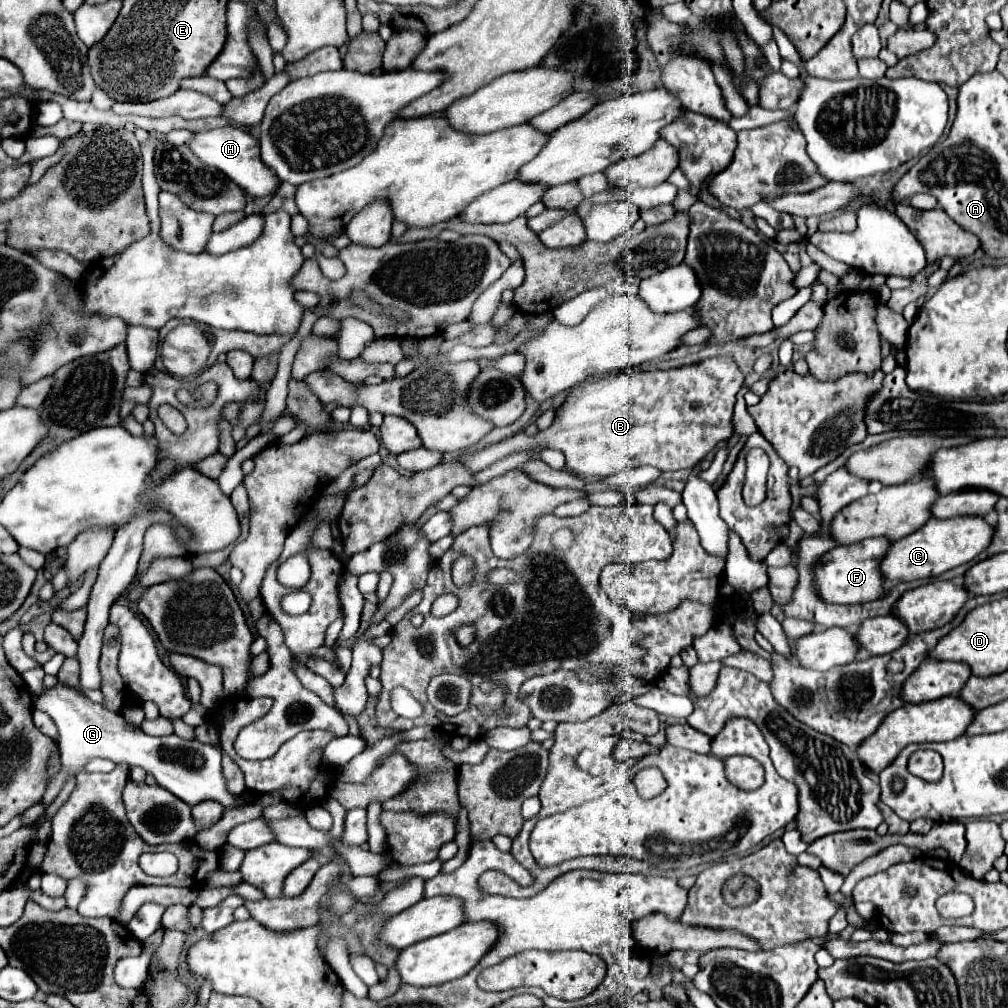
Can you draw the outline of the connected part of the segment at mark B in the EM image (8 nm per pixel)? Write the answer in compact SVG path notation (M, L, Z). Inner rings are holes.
M710 358L710 360L704 360L702 364L684 366L684 368L666 370L666 372L608 374L598 380L590 380L580 386L574 386L568 392L568 398L564 400L564 404L556 410L554 424L548 430L538 432L536 436L526 436L524 432L514 434L502 442L496 442L484 450L478 450L466 456L460 462L468 466L470 472L480 472L488 468L492 462L512 452L530 450L538 444L546 444L554 450L564 452L566 468L570 472L584 474L584 476L608 478L608 476L614 476L638 466L656 466L660 470L692 468L718 442L728 440L734 434L732 414L734 414L736 394L740 392L742 382L744 382L744 376L732 358Z

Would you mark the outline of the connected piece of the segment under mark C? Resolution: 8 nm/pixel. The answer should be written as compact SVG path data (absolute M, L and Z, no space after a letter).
M956 516L956 518L930 518L920 530L914 534L892 542L886 558L882 560L882 576L886 576L888 582L912 582L912 580L928 580L938 578L942 572L958 568L970 560L974 560L980 552L984 552L992 536L996 532L996 526L990 524L982 516Z

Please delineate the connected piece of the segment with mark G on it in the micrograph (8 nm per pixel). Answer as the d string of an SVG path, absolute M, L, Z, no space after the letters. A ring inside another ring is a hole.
M60 680L56 686L48 688L38 698L34 708L46 712L54 720L60 732L58 748L60 748L62 768L48 784L48 790L42 798L42 802L46 804L50 804L58 796L66 778L78 774L86 766L86 762L90 762L92 758L106 758L106 760L112 760L114 764L144 768L148 774L156 778L156 782L162 788L166 788L168 792L172 792L174 796L178 796L190 806L202 802L204 798L214 798L222 802L222 806L226 808L236 808L236 798L226 790L226 780L222 776L222 766L220 766L222 750L216 746L206 746L196 740L184 740L184 738L178 738L176 734L162 736L162 738L150 736L140 728L132 728L122 718L122 714L108 712L100 704L88 700L78 688L66 686Z

